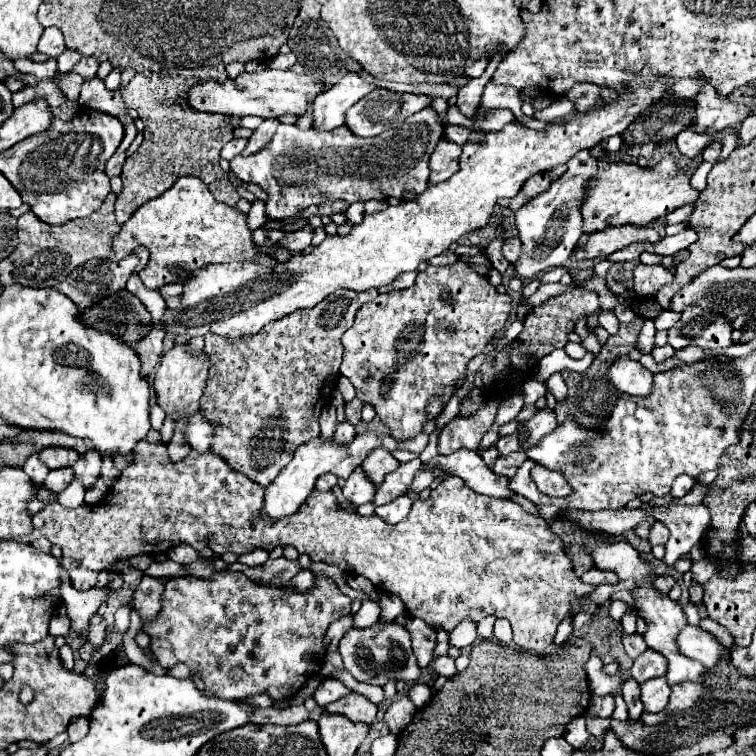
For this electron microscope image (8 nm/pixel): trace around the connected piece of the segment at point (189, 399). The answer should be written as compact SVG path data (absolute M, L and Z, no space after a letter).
M186 344L182 346L172 346L156 374L154 374L154 392L156 392L156 402L158 406L166 412L166 416L170 416L172 420L180 420L180 418L190 418L198 412L200 408L200 398L204 392L204 382L206 382L206 372L208 372L208 358L206 354L198 354L198 356L188 356L186 354Z

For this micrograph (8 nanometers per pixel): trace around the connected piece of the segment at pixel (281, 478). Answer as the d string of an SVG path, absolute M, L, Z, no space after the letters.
M370 430L364 432L362 436L356 436L352 440L352 444L348 444L348 446L338 446L334 440L324 442L322 438L314 438L308 444L304 444L302 448L298 448L298 452L294 452L292 462L264 490L264 506L262 506L262 510L258 514L262 518L272 520L272 522L276 522L280 518L286 518L286 516L292 516L304 504L304 500L308 498L308 494L312 492L318 476L322 476L326 472L332 472L338 478L348 478L354 472L354 468L358 468L364 462L364 458L368 456L368 452L374 450L374 448L378 448L378 446L384 446L390 452L394 452L394 450L408 450L408 452L418 452L420 454L426 448L426 444L428 444L428 436L422 434L422 432L416 434L414 438L410 438L408 444L400 444L394 438L386 438L386 436L382 436L378 432L370 432Z

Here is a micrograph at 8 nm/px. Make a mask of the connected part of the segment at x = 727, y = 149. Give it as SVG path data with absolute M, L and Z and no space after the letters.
M726 130L724 134L722 134L722 158L726 158L732 150L734 150L734 146L736 146L736 142L738 142L738 134L736 132L730 132L730 130Z

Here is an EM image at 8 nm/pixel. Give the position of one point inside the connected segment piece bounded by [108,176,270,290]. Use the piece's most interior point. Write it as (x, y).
(185, 228)

